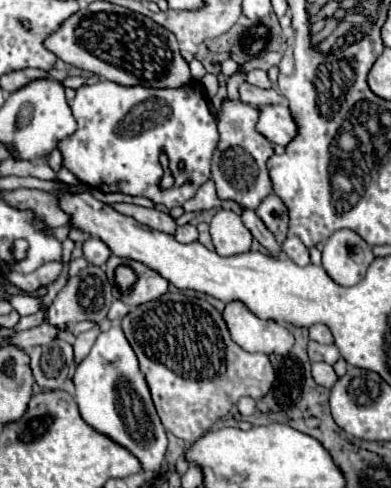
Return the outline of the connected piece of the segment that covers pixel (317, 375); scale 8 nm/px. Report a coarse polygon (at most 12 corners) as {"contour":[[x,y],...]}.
{"contour":[[313,363],[317,385],[331,389],[337,375],[331,365]]}

